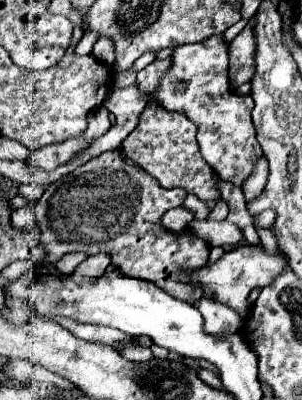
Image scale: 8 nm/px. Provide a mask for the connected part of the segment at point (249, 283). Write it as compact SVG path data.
M236 246L234 250L226 252L218 262L206 264L190 274L190 284L196 288L202 288L202 292L208 298L214 298L220 304L226 304L234 312L240 314L242 322L248 320L252 307L248 305L250 290L254 288L264 288L270 286L270 282L284 270L286 266L286 256L272 256L266 254L264 248L260 246Z

